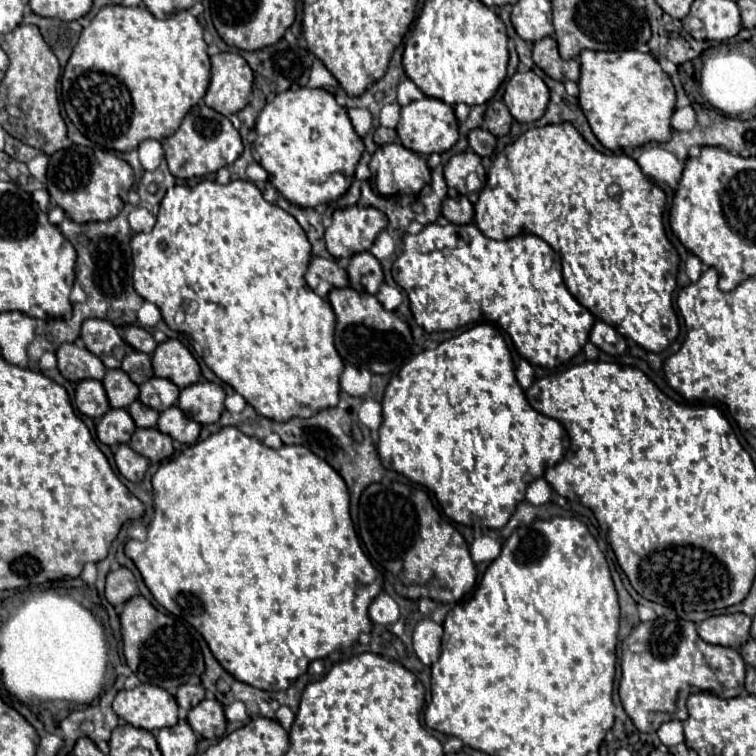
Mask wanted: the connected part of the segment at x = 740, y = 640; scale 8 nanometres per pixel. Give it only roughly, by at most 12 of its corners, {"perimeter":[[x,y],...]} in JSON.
{"perimeter":[[735,613],[705,619],[703,641],[739,649],[749,639],[751,617]]}

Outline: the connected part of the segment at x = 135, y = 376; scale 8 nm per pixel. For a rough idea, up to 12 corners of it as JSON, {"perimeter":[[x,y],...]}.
{"perimeter":[[131,351],[121,369],[137,385],[153,377],[151,357]]}

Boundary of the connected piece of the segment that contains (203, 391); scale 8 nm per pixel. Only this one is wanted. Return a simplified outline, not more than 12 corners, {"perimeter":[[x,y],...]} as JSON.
{"perimeter":[[209,381],[181,389],[179,409],[193,421],[219,421],[225,391]]}

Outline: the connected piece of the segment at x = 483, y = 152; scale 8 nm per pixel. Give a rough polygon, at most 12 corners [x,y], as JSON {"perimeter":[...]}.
{"perimeter":[[487,129],[469,133],[469,147],[479,157],[489,157],[495,137]]}

